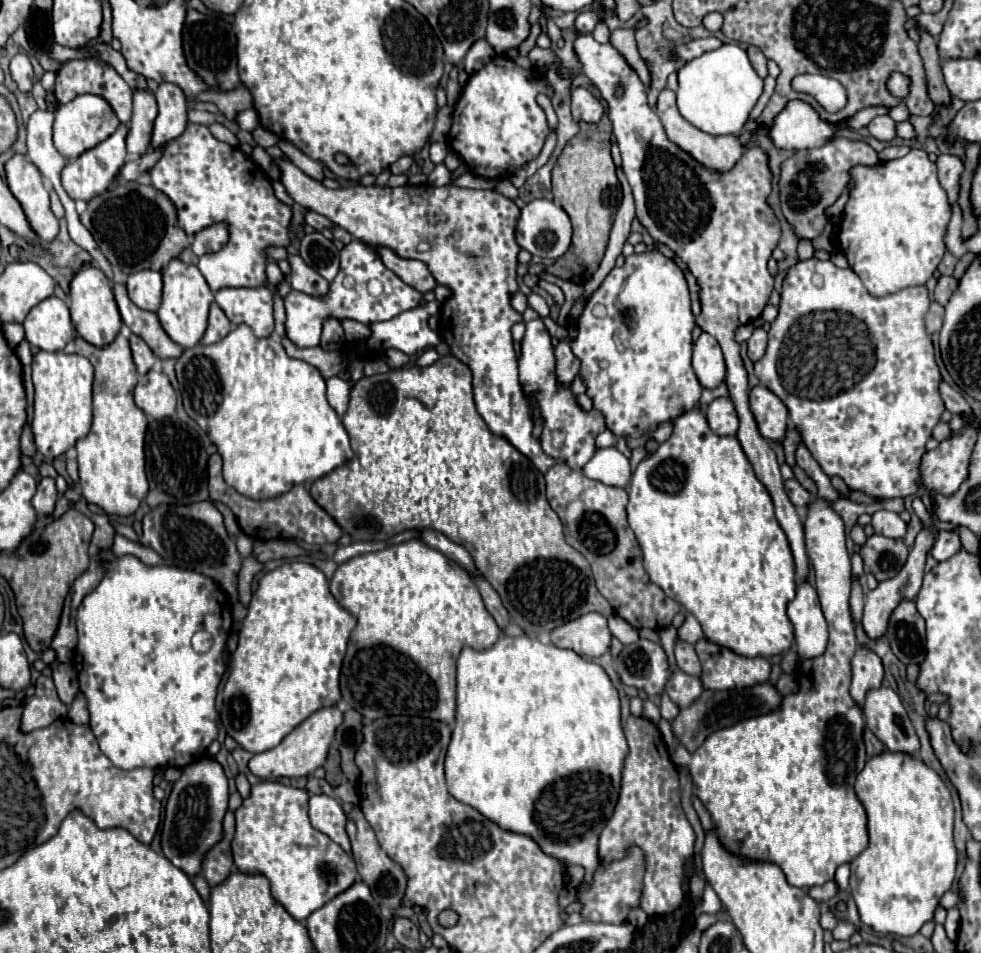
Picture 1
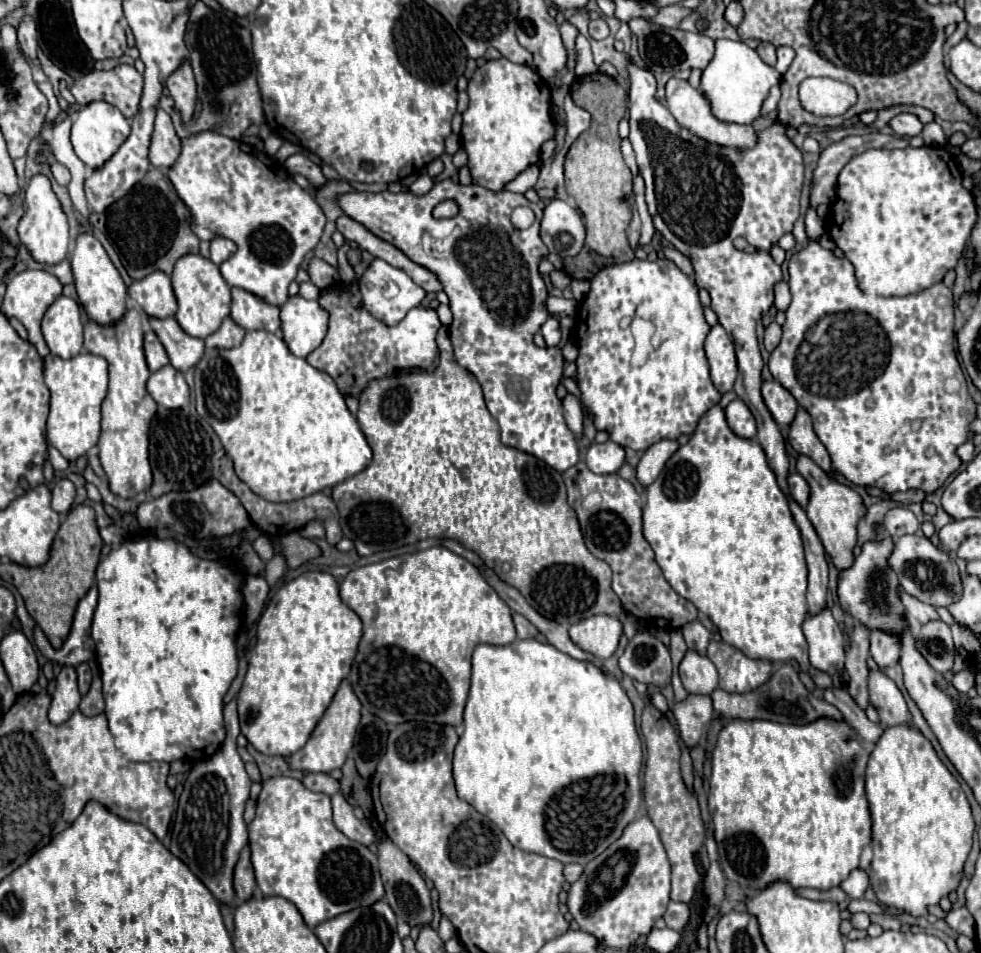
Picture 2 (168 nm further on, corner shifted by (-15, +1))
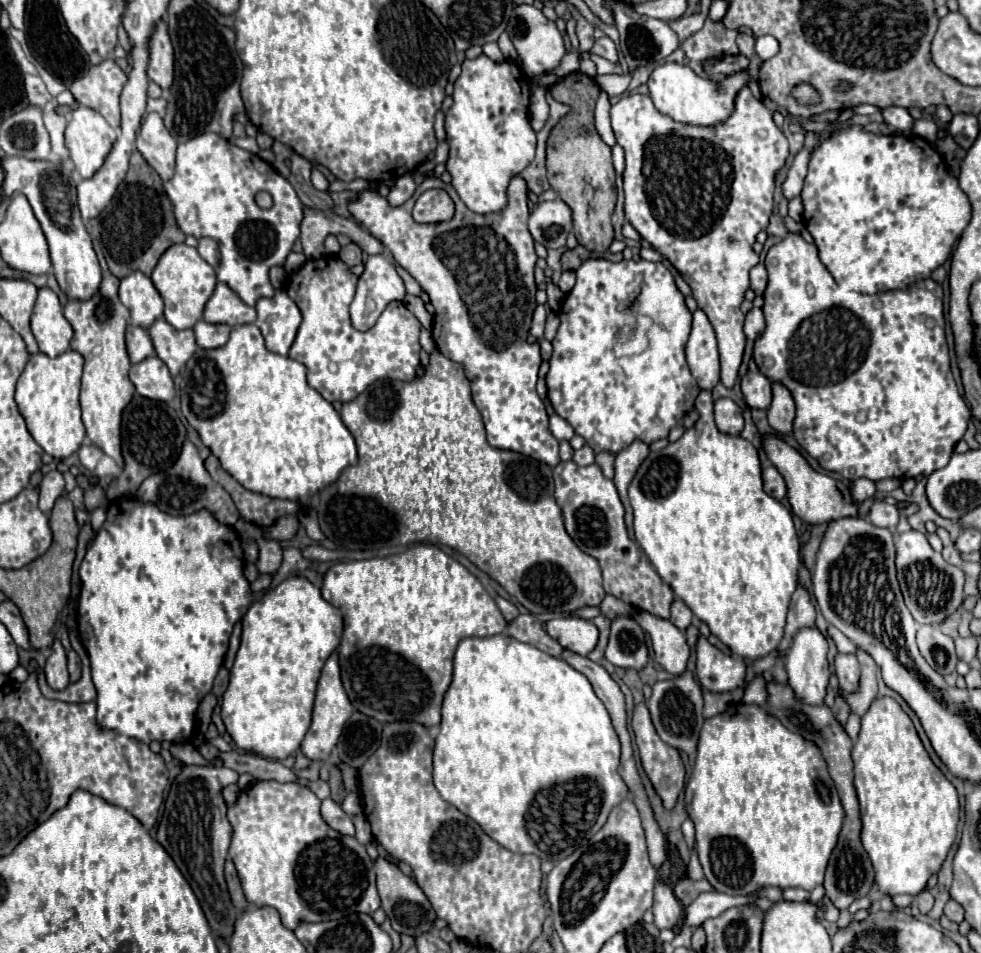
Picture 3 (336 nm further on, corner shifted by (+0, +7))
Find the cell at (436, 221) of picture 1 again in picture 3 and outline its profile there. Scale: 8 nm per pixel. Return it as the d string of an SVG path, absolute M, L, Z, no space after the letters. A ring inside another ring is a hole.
M514 176L510 182L510 204L504 212L498 214L474 214L470 212L458 196L452 184L444 184L440 178L426 178L416 194L402 206L392 208L386 198L378 192L366 190L360 192L356 200L350 202L352 216L374 236L378 238L394 256L396 264L402 266L430 296L430 302L436 310L432 336L436 348L448 356L450 360L464 366L466 378L472 386L472 398L476 408L480 410L488 434L488 444L502 450L520 452L524 456L532 456L534 460L546 462L548 466L556 466L558 458L558 440L548 430L548 414L544 402L536 394L536 380L540 368L540 346L528 344L528 332L532 322L532 312L536 308L536 284L534 284L534 266L536 252L534 240L528 232L528 186L524 178ZM430 189L445 190L456 204L456 214L452 220L442 224L418 224L412 218L412 206L420 192Z

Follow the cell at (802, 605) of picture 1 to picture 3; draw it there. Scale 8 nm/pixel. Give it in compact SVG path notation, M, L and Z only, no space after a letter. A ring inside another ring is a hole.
M802 628L794 636L792 646L786 654L786 672L788 672L788 686L794 690L796 700L800 700L802 704L812 704L812 706L824 704L830 678L830 666L826 654L828 654L828 642L818 632L818 628Z

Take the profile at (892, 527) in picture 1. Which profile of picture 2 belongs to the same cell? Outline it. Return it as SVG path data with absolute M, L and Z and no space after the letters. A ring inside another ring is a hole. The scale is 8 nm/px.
M891 508L885 514L883 526L887 530L887 534L897 540L905 534L915 534L919 530L919 520L915 518L915 514L909 508Z

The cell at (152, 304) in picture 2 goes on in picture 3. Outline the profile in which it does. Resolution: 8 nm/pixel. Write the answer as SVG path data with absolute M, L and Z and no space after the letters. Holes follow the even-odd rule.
M132 272L120 280L120 302L130 310L130 322L140 328L150 328L164 312L158 290L142 272Z

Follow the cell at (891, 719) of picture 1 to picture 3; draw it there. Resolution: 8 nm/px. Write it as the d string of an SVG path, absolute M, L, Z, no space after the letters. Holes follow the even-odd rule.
M836 654L834 658L834 670L840 682L840 688L844 692L854 692L858 688L860 680L860 664L854 654Z

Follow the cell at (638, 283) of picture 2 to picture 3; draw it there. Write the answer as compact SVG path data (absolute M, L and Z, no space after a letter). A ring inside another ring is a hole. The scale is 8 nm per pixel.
M602 258L586 260L576 270L576 284L566 294L558 316L560 326L552 340L554 352L550 358L550 370L546 374L548 400L552 402L556 414L564 418L596 454L618 454L634 440L652 444L660 438L666 438L670 428L674 428L682 420L682 416L694 408L694 400L700 388L692 378L684 356L684 346L690 336L692 314L686 308L684 296L676 288L670 270L662 262L622 260L614 264ZM638 314L652 318L652 328L648 332L650 344L638 356L616 358L614 344L618 340L618 334L624 324L634 326Z

